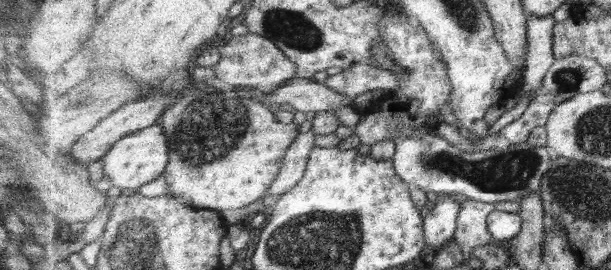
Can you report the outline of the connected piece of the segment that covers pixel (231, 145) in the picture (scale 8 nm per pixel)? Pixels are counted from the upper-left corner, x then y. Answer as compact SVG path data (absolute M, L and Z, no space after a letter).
M210 81L202 88L197 87L197 84L193 83L192 86L182 90L179 98L167 107L167 110L159 120L159 125L165 128L165 134L167 138L169 138L171 148L170 161L163 174L168 184L168 190L171 193L170 196L173 198L184 198L187 200L189 206L196 209L216 210L219 212L223 210L241 210L241 208L245 208L245 206L249 206L249 204L253 204L259 199L262 199L263 196L267 194L267 191L271 189L271 185L274 184L275 179L279 176L281 164L285 162L285 156L287 156L293 141L299 140L302 137L299 133L299 126L297 126L297 124L281 124L281 122L277 122L277 118L275 118L275 114L273 113L274 112L269 110L267 104L259 100L255 101L248 96L240 95L235 91L232 85L227 93L219 91L219 88L212 86Z

